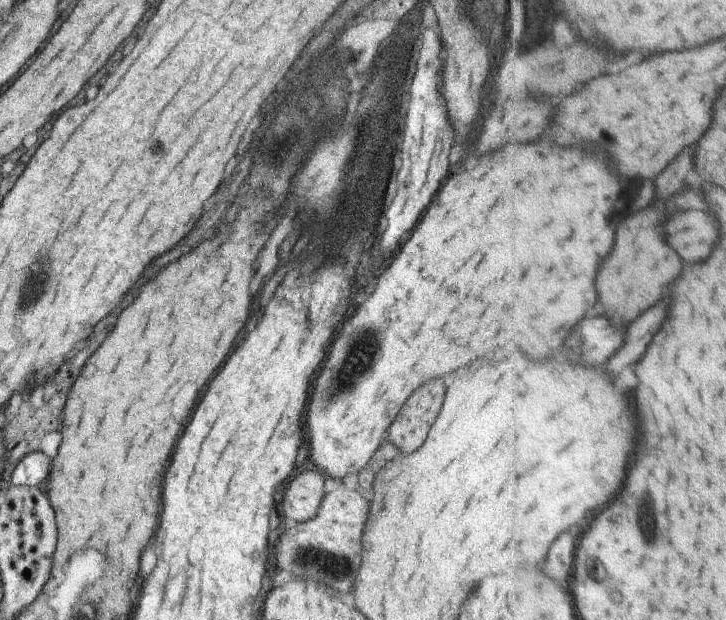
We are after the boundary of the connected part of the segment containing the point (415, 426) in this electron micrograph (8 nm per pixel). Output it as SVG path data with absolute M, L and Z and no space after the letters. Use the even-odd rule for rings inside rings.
M431 380L409 396L409 402L405 402L387 430L387 440L399 450L399 454L411 454L423 442L439 412L443 392L443 382Z

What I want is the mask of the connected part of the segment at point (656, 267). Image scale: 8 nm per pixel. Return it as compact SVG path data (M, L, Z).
M673 206L665 210L651 208L647 210L647 216L645 210L641 210L635 218L627 218L623 222L623 228L619 224L617 244L613 246L613 252L605 258L607 270L601 268L601 276L597 276L597 292L601 292L599 302L603 304L605 318L613 320L615 328L629 326L633 320L639 318L639 314L643 314L661 298L665 298L671 280L677 278L683 268L683 260L677 256L677 252L673 252L673 248L669 248L669 244L661 240L661 222L671 210Z

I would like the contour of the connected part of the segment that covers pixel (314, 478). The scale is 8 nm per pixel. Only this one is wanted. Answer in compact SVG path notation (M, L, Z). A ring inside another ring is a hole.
M299 472L295 474L283 488L281 510L289 518L289 523L301 524L313 516L317 516L323 492L323 474L315 472Z

